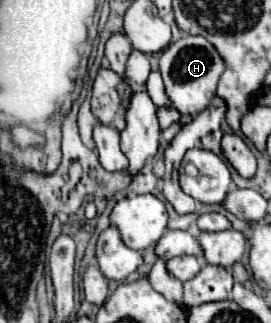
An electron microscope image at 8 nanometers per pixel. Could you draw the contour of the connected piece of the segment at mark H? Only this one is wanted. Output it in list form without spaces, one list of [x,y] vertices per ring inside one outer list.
[[[184,35],[172,45],[168,45],[160,55],[160,73],[166,85],[166,95],[172,101],[172,107],[184,115],[198,115],[204,111],[210,101],[216,97],[216,85],[226,69],[216,47],[202,35]]]

